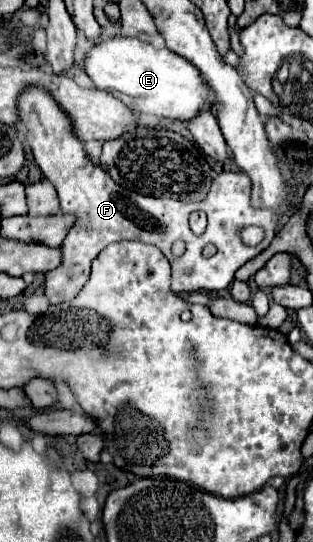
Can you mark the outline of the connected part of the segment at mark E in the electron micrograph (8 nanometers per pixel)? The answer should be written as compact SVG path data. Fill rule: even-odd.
M112 37L96 43L84 57L84 71L94 87L118 97L126 107L170 119L192 119L204 103L214 101L206 81L194 65L168 49L156 49L136 37Z

